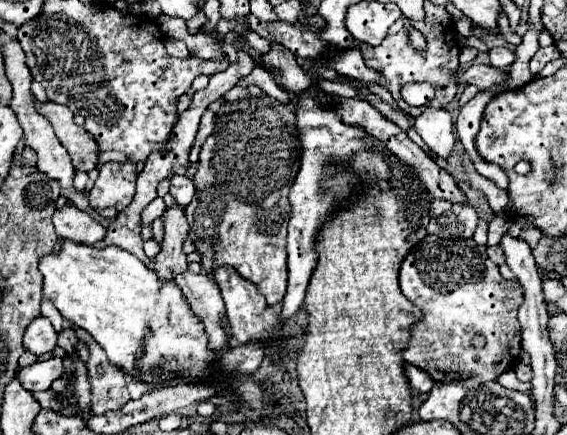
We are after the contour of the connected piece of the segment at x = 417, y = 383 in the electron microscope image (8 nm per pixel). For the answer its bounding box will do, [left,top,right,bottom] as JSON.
[404,363,434,391]

